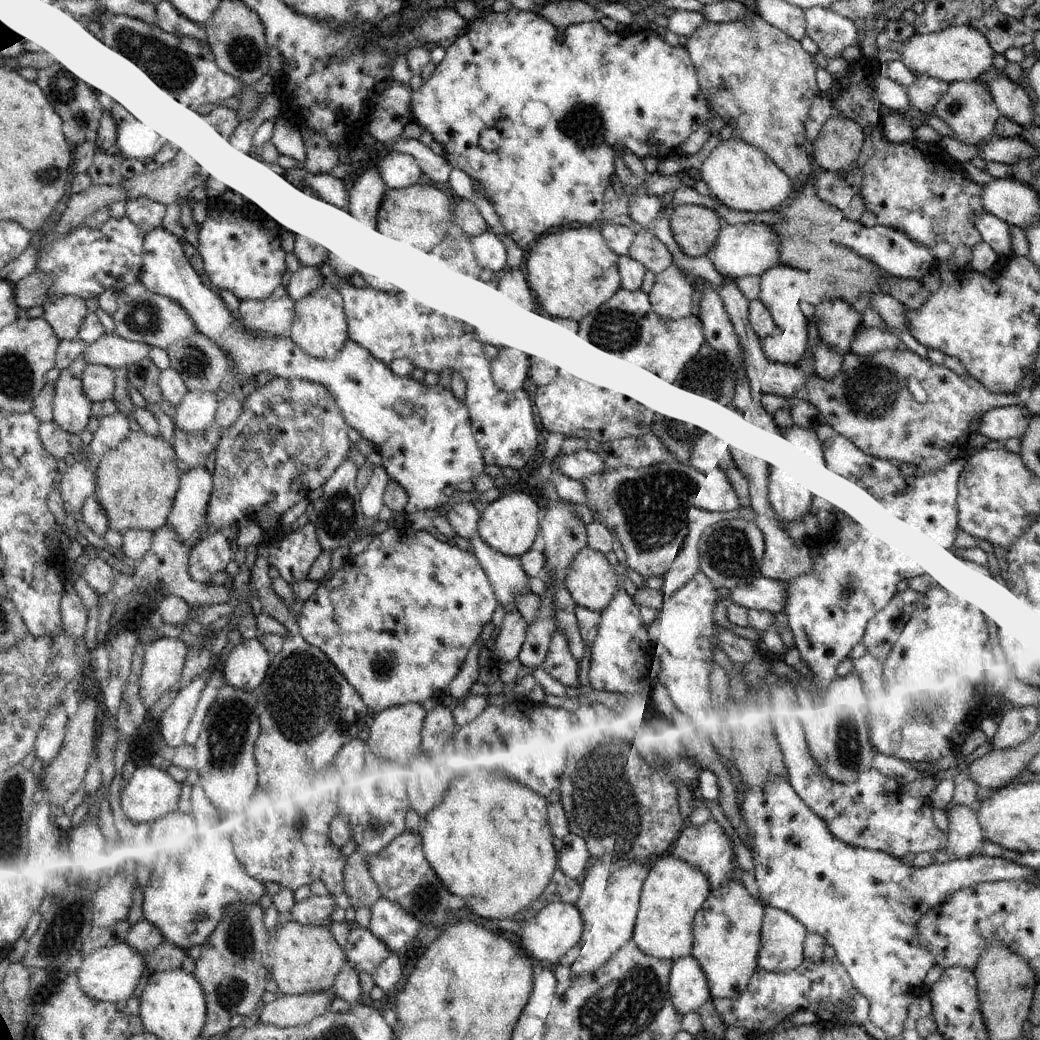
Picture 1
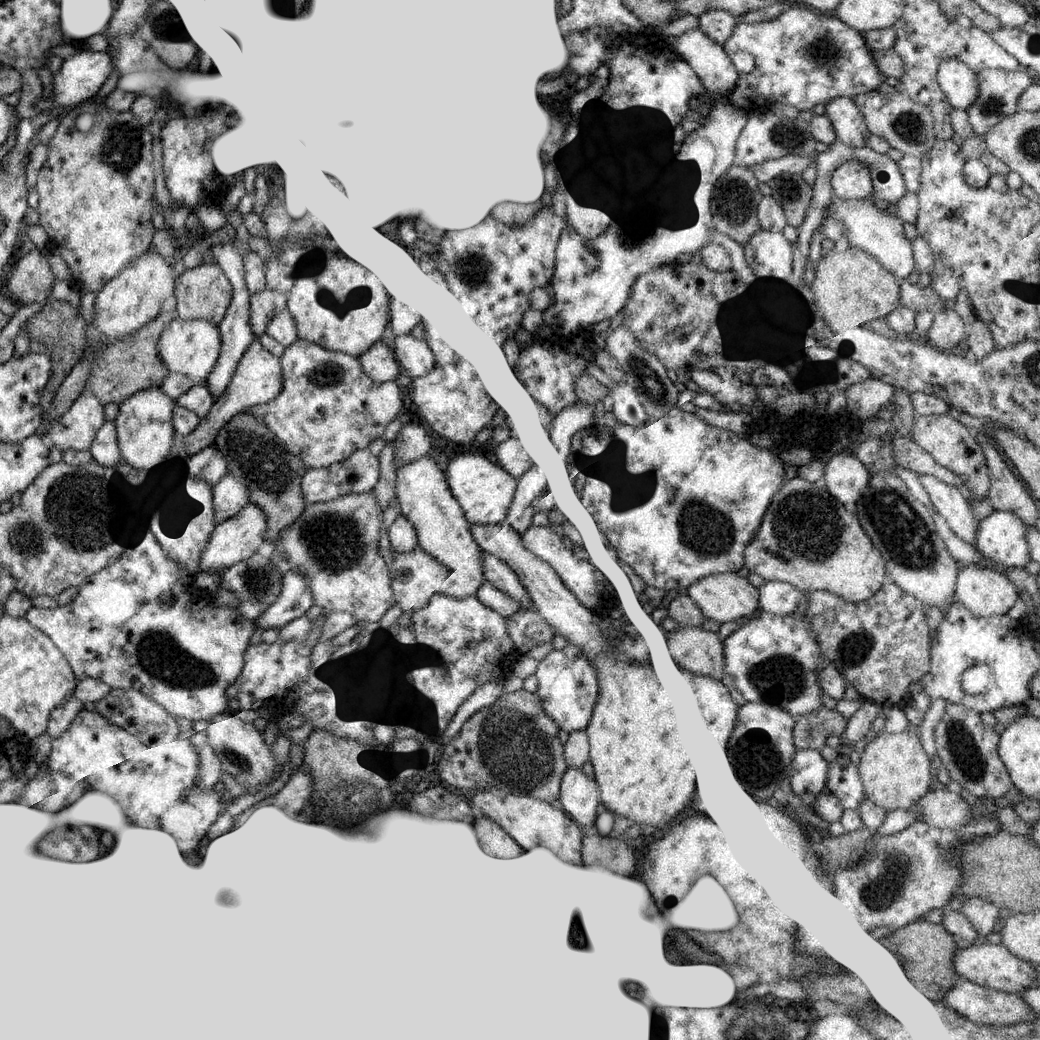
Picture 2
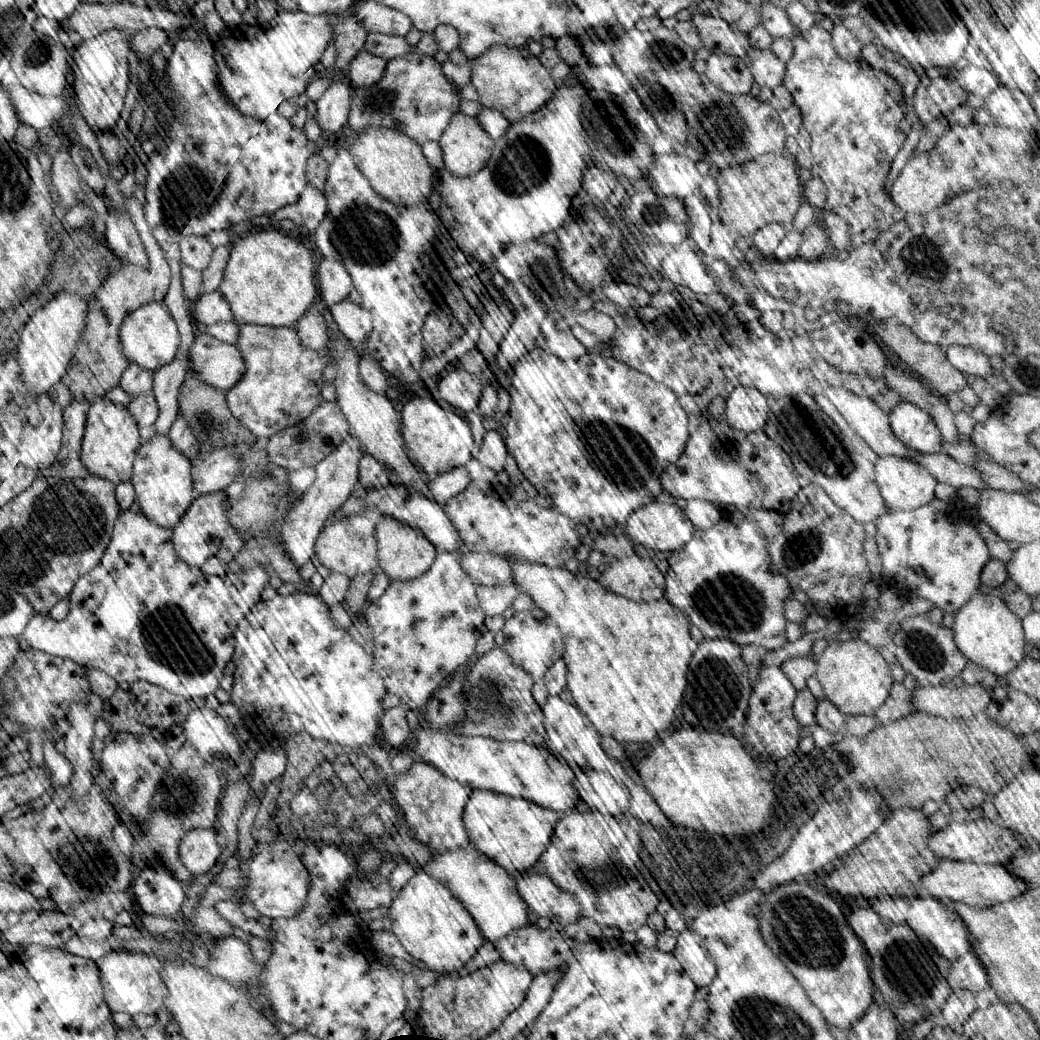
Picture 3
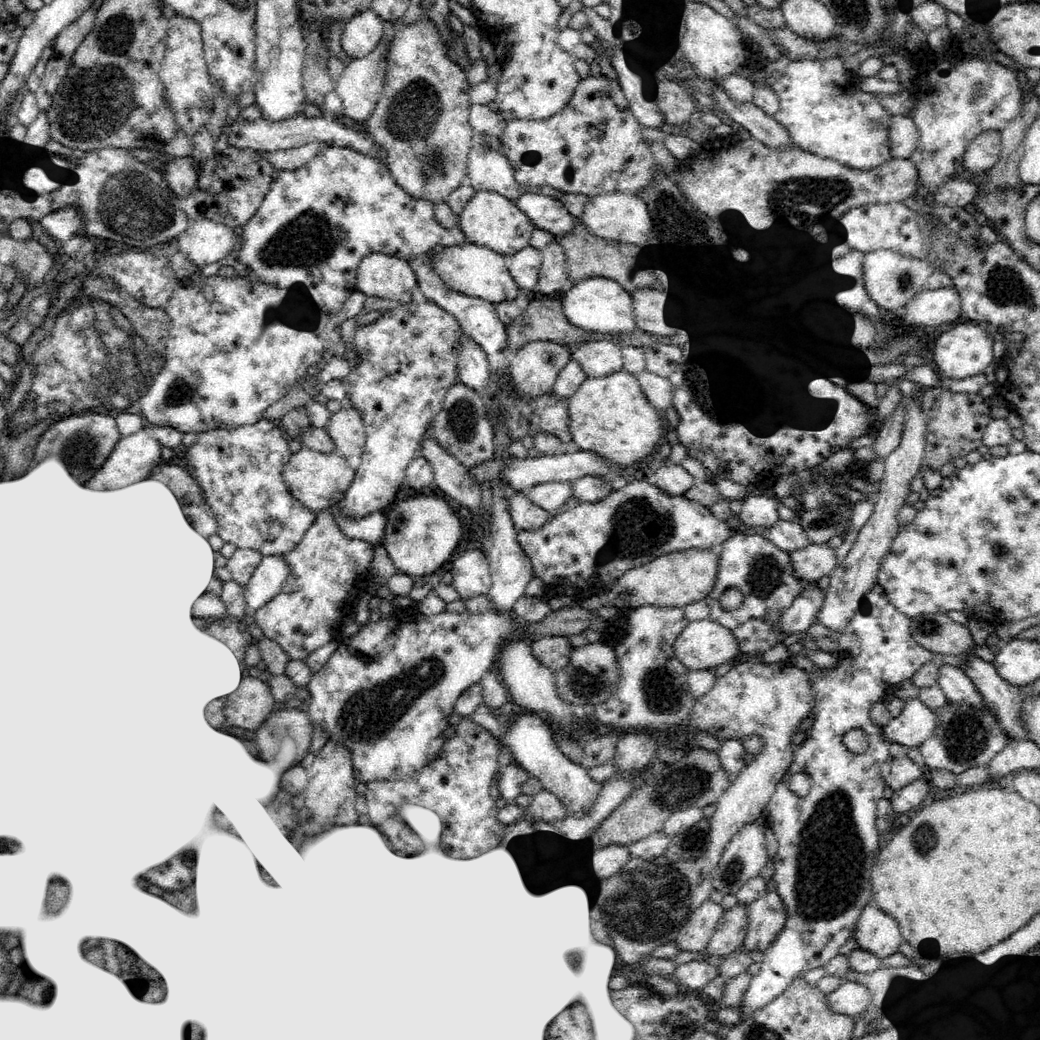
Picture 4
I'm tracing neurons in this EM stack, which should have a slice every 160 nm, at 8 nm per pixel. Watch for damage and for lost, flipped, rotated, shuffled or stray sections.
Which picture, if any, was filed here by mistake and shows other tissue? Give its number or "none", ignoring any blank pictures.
none

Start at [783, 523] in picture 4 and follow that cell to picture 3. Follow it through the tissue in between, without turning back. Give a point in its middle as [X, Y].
[353, 36]

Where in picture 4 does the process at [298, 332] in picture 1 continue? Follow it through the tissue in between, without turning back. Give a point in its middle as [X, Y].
[703, 646]

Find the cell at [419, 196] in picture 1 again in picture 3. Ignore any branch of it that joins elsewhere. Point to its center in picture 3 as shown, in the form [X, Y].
[397, 166]

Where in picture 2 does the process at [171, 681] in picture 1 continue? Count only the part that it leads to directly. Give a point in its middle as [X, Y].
[951, 444]

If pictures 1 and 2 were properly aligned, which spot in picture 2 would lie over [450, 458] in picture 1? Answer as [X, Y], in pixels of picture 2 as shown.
[529, 384]

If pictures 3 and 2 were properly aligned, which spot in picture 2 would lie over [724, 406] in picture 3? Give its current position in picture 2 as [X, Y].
[821, 484]

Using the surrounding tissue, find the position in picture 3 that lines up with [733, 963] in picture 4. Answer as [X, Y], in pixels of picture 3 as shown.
[764, 36]

